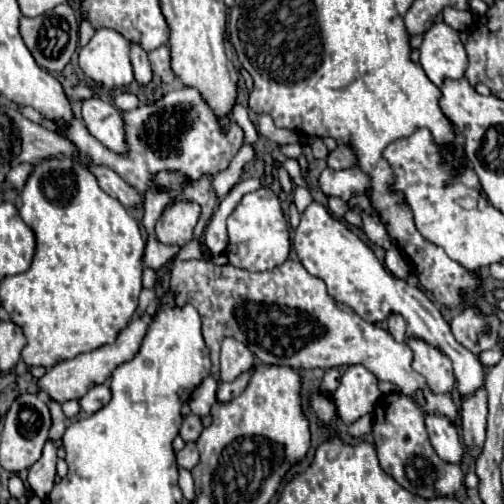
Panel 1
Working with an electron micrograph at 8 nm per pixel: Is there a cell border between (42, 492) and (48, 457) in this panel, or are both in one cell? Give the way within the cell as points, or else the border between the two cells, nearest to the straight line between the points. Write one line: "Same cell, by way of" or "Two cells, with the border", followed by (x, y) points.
Same cell, by way of (47, 475)

